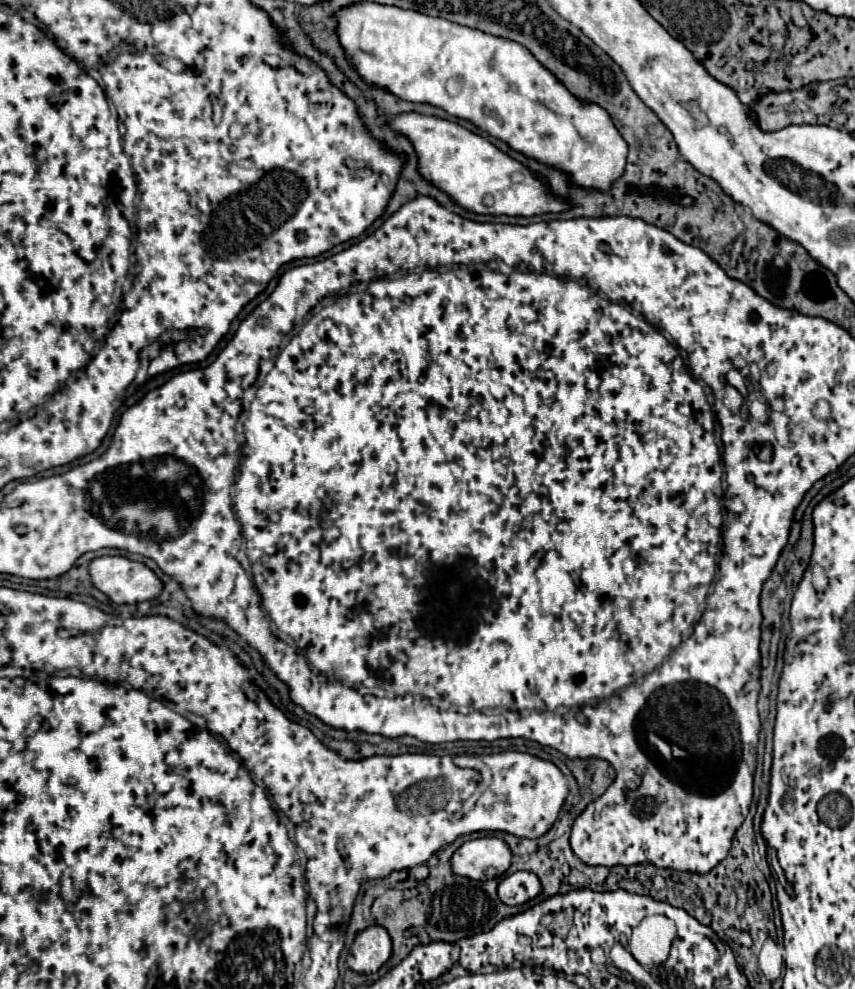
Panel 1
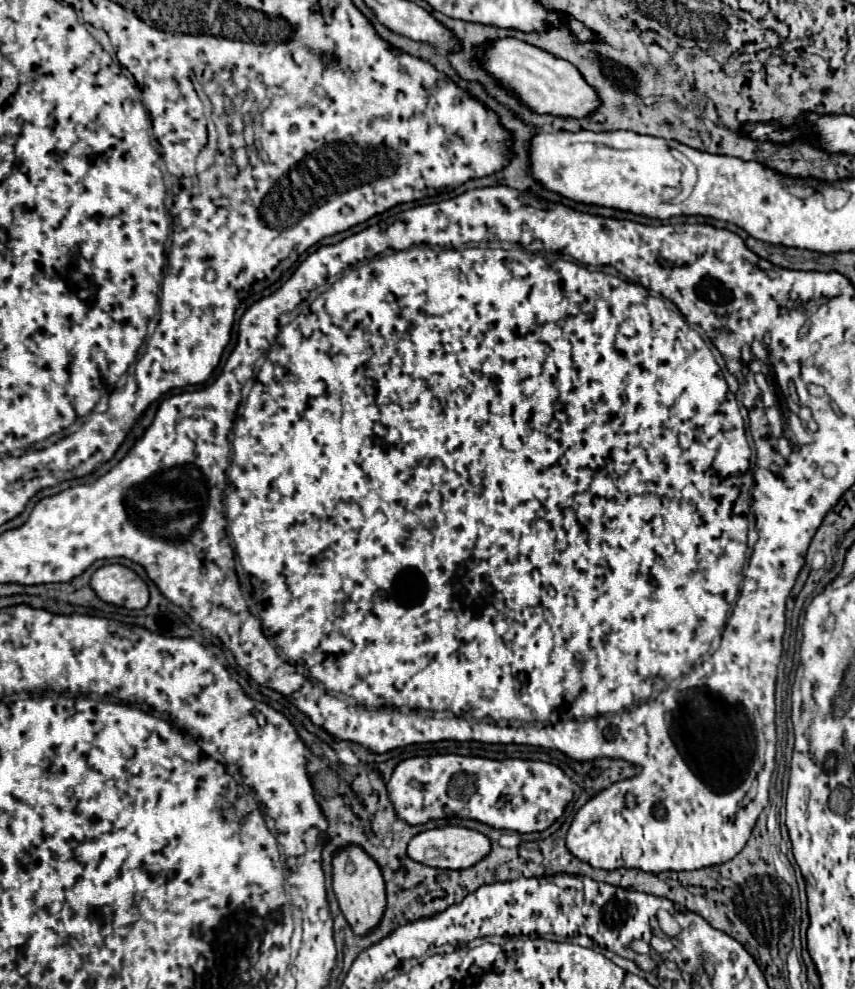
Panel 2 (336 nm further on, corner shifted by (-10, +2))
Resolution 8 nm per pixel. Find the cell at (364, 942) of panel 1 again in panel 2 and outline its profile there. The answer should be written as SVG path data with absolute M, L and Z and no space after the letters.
M349 844L347 848L339 848L331 860L333 866L333 892L339 902L339 908L345 920L351 924L353 932L363 936L371 928L375 928L385 912L385 882L381 876L381 868L363 852L363 848Z

